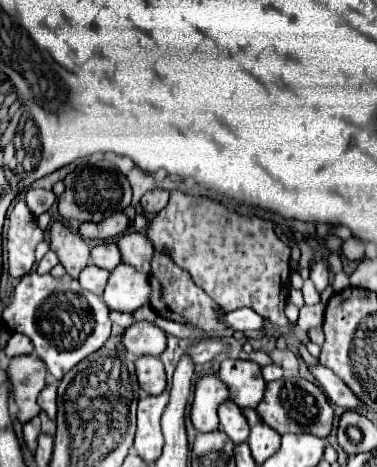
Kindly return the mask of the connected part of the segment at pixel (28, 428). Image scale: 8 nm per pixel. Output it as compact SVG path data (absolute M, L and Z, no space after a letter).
M33 419L33 421L23 425L23 437L25 437L25 443L31 451L37 449L37 437L39 437L39 423L37 421L39 419Z

